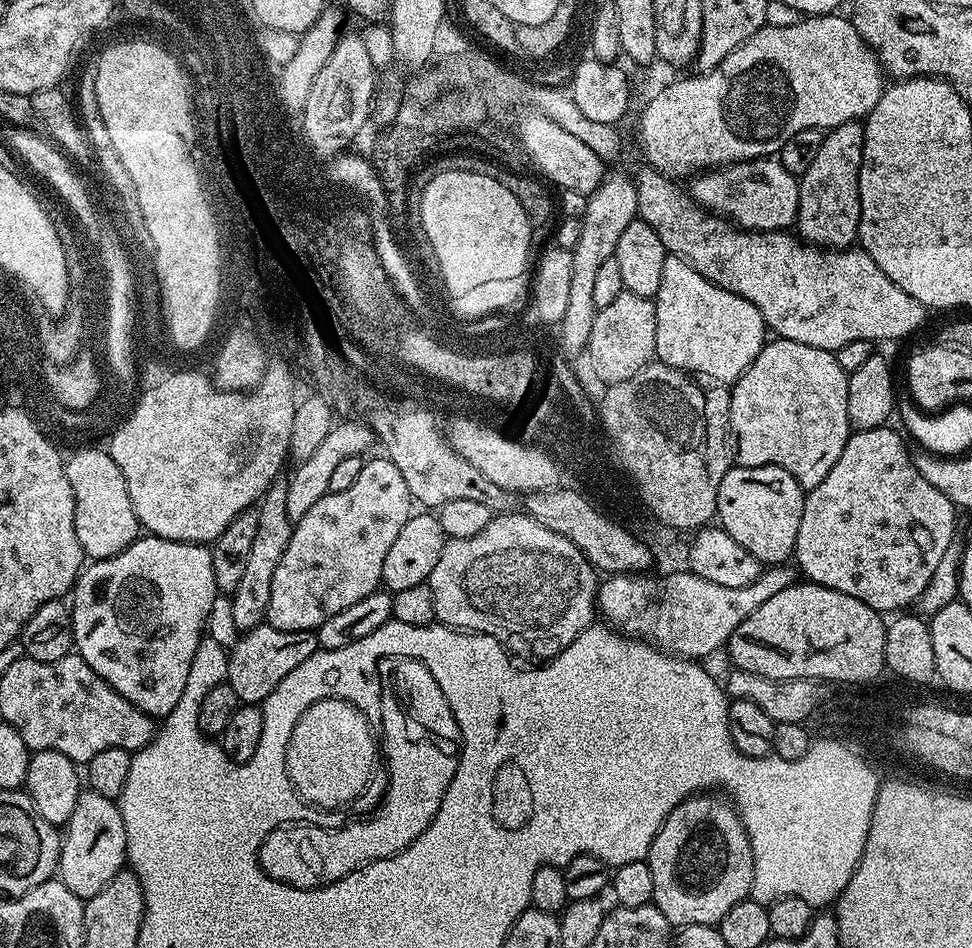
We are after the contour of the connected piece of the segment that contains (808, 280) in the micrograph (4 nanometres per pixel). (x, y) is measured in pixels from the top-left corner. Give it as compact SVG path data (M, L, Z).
M647 170L648 172L640 172L634 176L634 187L636 190L636 210L639 219L646 222L646 226L650 226L654 230L654 234L658 234L658 238L662 238L662 246L665 253L681 256L688 265L694 270L698 270L698 274L702 274L702 278L706 278L710 282L714 282L718 286L722 286L726 290L730 290L735 296L746 298L750 302L754 302L754 306L758 306L758 310L762 314L765 325L769 329L772 328L777 337L782 340L793 340L794 342L802 342L806 346L818 346L818 350L826 350L827 352L835 352L842 346L846 346L846 342L854 342L858 338L863 340L871 340L879 342L879 340L900 340L903 336L912 336L924 324L924 315L926 309L923 304L919 304L914 298L910 298L910 294L906 294L906 290L902 290L894 282L890 282L890 278L886 278L886 274L882 274L882 270L878 270L878 262L874 262L874 258L870 258L870 254L866 254L859 247L849 246L842 249L821 248L814 244L805 242L799 235L793 234L788 230L778 232L753 232L749 229L739 227L732 223L731 220L718 216L714 212L708 211L700 204L692 199L687 191L684 192L679 188L675 179L669 178L663 172L655 170Z

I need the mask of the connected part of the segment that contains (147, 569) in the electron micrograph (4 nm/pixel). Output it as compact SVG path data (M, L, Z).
M144 534L135 540L129 548L122 550L122 554L106 557L105 560L91 561L81 571L80 577L76 580L76 587L70 593L72 639L75 651L115 692L122 694L122 698L126 698L131 704L138 706L138 710L142 710L147 716L153 718L168 716L170 710L174 710L174 706L178 706L178 698L182 698L182 690L186 690L186 674L190 674L190 662L194 662L194 654L198 650L202 633L205 631L208 622L208 615L211 613L211 607L214 606L214 600L218 595L211 552L211 547L202 544L174 542L161 536Z

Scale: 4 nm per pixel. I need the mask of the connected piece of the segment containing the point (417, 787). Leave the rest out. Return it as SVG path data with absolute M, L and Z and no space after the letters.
M393 714L393 716L390 717L390 722L388 723L390 724L386 725L384 728L384 742L382 738L382 755L383 755L383 759L386 761L386 768L387 768L386 787L384 789L384 798L383 800L380 801L375 811L373 811L371 815L369 815L367 818L360 818L364 820L356 820L353 822L353 824L345 823L343 826L338 828L318 828L311 824L289 824L287 827L276 828L273 832L269 832L267 838L262 842L260 846L260 853L258 855L258 859L260 862L260 869L263 870L263 872L265 872L266 875L270 877L270 879L277 880L278 882L282 882L283 884L288 884L289 886L291 886L291 888L323 888L325 884L333 884L334 882L338 882L342 878L346 878L346 874L350 874L354 870L358 870L359 868L361 868L362 866L366 866L370 862L374 862L375 860L388 860L392 856L397 856L398 853L400 853L402 850L406 850L407 848L409 848L410 845L412 845L412 843L414 843L418 839L418 837L422 835L422 833L425 832L425 830L427 830L427 828L429 828L430 825L432 825L432 823L434 822L434 818L438 814L438 806L442 806L442 798L446 794L446 790L450 786L450 782L452 781L452 779L454 778L454 774L456 773L456 761L458 759L457 741L455 739L448 737L446 734L436 734L436 733L430 733L428 731L424 731L422 733L408 732L407 729L405 728L405 723L403 722L403 720L400 719L400 714Z

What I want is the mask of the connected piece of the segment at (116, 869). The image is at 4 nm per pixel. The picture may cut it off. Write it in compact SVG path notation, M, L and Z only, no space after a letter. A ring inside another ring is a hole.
M91 790L81 791L78 806L74 806L74 814L70 814L62 832L58 879L64 883L66 890L70 890L77 898L86 902L90 898L94 898L94 894L98 894L98 890L102 890L102 886L106 886L122 871L127 858L126 826L122 826L122 814L117 801Z

